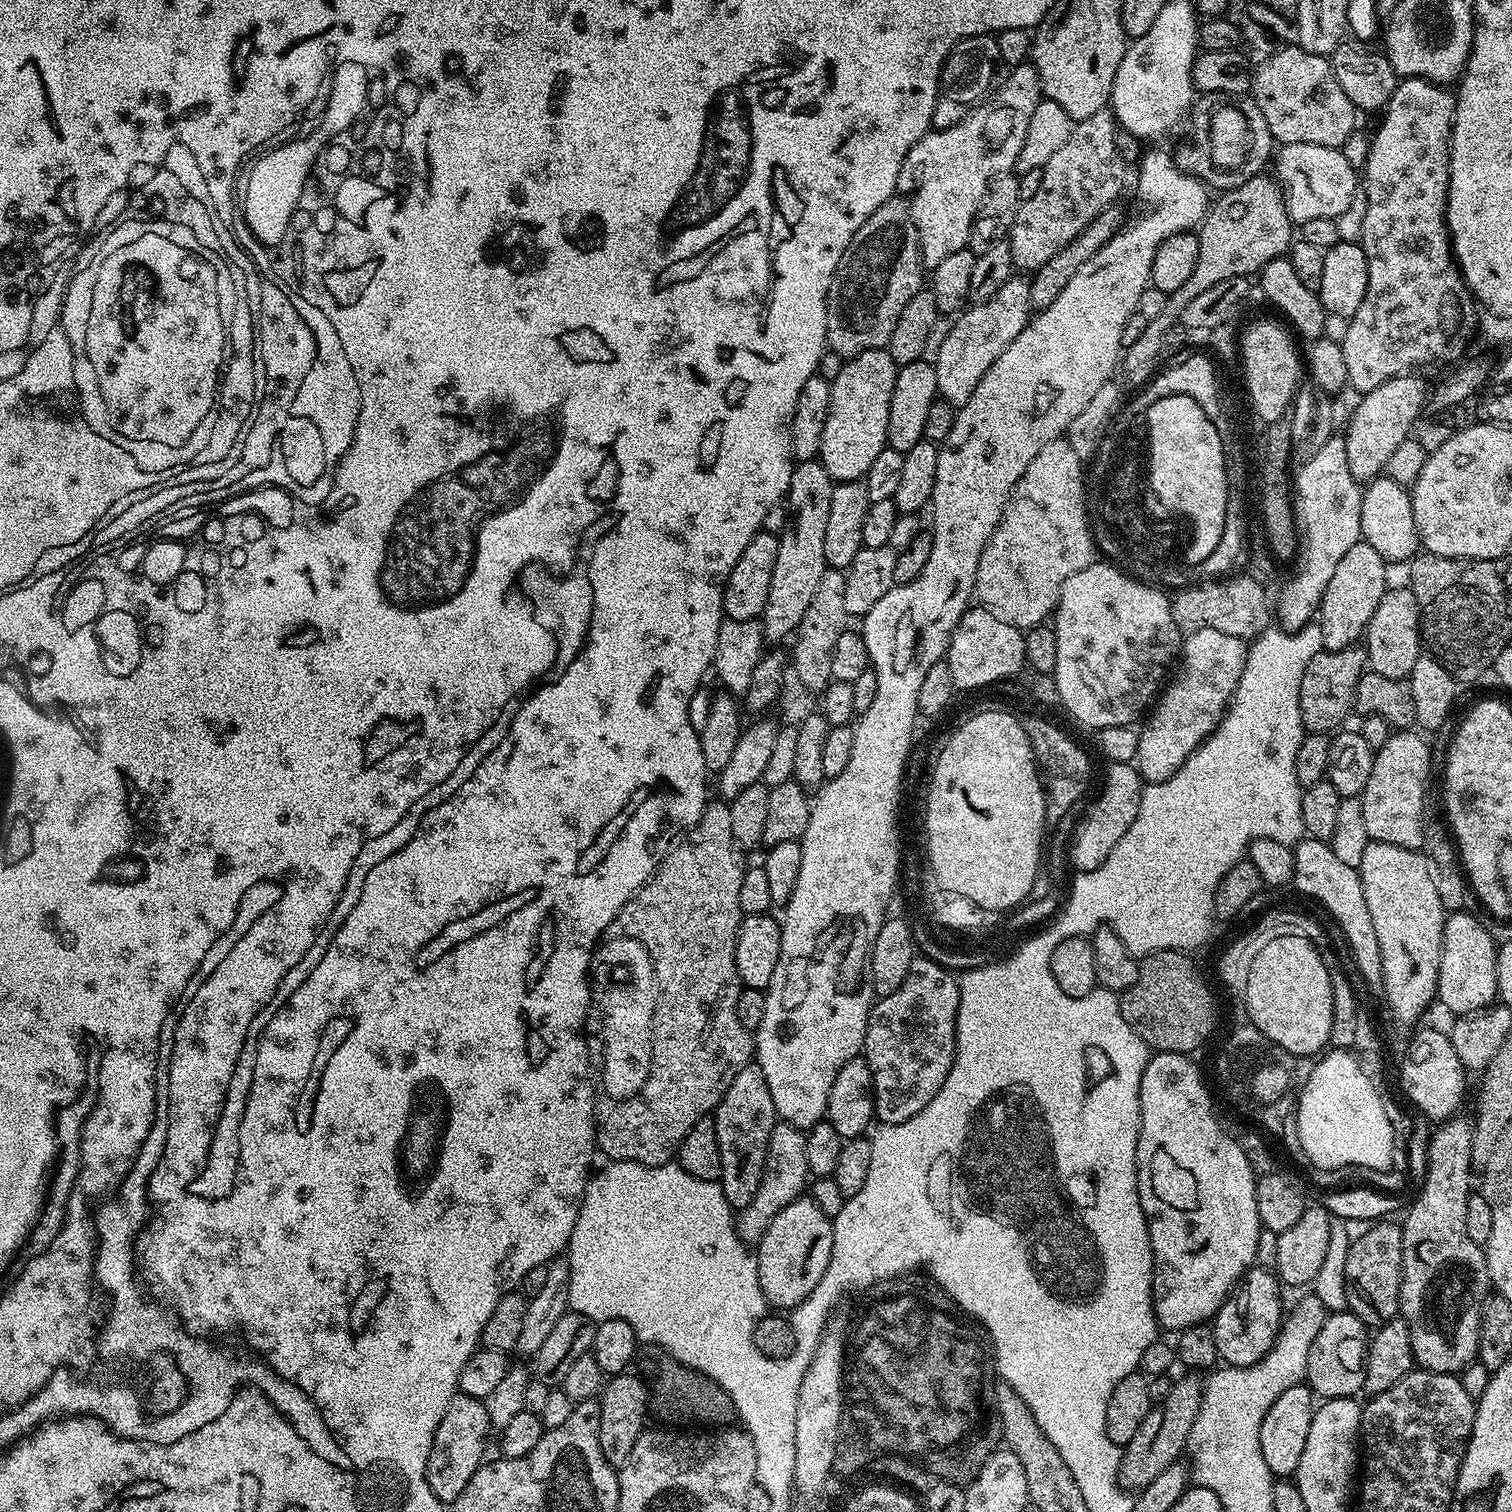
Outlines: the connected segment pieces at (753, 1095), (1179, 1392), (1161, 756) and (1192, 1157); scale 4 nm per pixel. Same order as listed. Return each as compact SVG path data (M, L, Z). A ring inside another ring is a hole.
M753 1062L738 1070L734 1082L730 1082L730 1090L722 1094L714 1119L722 1158L722 1174L718 1182L726 1194L726 1202L733 1210L739 1210L754 1202L754 1194L758 1194L768 1157L770 1130L774 1130L778 1123L774 1098L770 1098L770 1086L766 1086L766 1074L762 1074L759 1064Z
M1196 1374L1184 1375L1188 1376L1177 1379L1164 1400L1153 1403L1150 1414L1146 1414L1142 1426L1138 1426L1134 1438L1123 1445L1119 1481L1125 1489L1139 1490L1150 1486L1150 1482L1154 1482L1154 1478L1158 1478L1158 1474L1162 1474L1166 1466L1177 1463L1185 1455L1190 1426L1194 1424L1194 1418L1198 1414L1202 1380Z
M1203 628L1183 637L1182 651L1178 656L1180 669L1172 685L1169 688L1167 685L1159 693L1151 709L1152 717L1150 712L1143 721L1144 728L1139 729L1134 767L1147 783L1157 784L1170 779L1184 765L1186 758L1190 758L1193 750L1215 732L1220 719L1228 711L1228 703L1232 701L1234 690L1242 678L1247 657L1245 641L1218 630Z
M1156 1052L1149 1059L1146 1070L1140 1079L1140 1137L1136 1147L1136 1185L1142 1202L1144 1217L1148 1223L1150 1246L1152 1247L1152 1309L1156 1315L1157 1325L1161 1329L1169 1328L1172 1334L1179 1333L1181 1328L1189 1328L1195 1324L1211 1321L1224 1301L1232 1294L1232 1289L1244 1279L1244 1273L1256 1263L1258 1238L1260 1237L1260 1219L1256 1205L1256 1175L1251 1172L1242 1146L1238 1140L1227 1137L1222 1132L1222 1126L1217 1120L1217 1113L1208 1106L1204 1096L1206 1086L1200 1088L1203 1082L1201 1070L1182 1052Z

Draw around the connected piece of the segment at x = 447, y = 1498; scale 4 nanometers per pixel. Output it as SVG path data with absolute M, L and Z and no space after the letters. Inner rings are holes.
M461 1391L450 1398L450 1406L446 1406L442 1422L438 1422L438 1430L430 1446L430 1458L426 1458L426 1482L430 1490L434 1490L434 1498L438 1498L441 1504L450 1506L455 1502L458 1494L466 1490L466 1482L470 1482L481 1464L485 1463L484 1447L488 1444L488 1432L492 1431L485 1401Z

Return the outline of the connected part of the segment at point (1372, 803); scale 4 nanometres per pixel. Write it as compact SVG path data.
M1416 730L1393 731L1386 743L1375 749L1370 778L1358 797L1362 802L1362 818L1366 821L1369 841L1417 850L1424 847L1424 799L1428 796L1432 752L1419 734Z

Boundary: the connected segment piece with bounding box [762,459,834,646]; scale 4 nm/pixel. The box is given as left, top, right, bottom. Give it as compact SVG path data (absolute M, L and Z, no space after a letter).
M819 459L801 460L792 469L786 493L786 507L790 513L788 527L779 533L778 559L774 561L774 575L770 577L770 594L762 617L763 634L769 645L776 646L795 633L802 622L802 614L814 598L814 589L827 570L826 521L830 514L830 494L834 481Z

